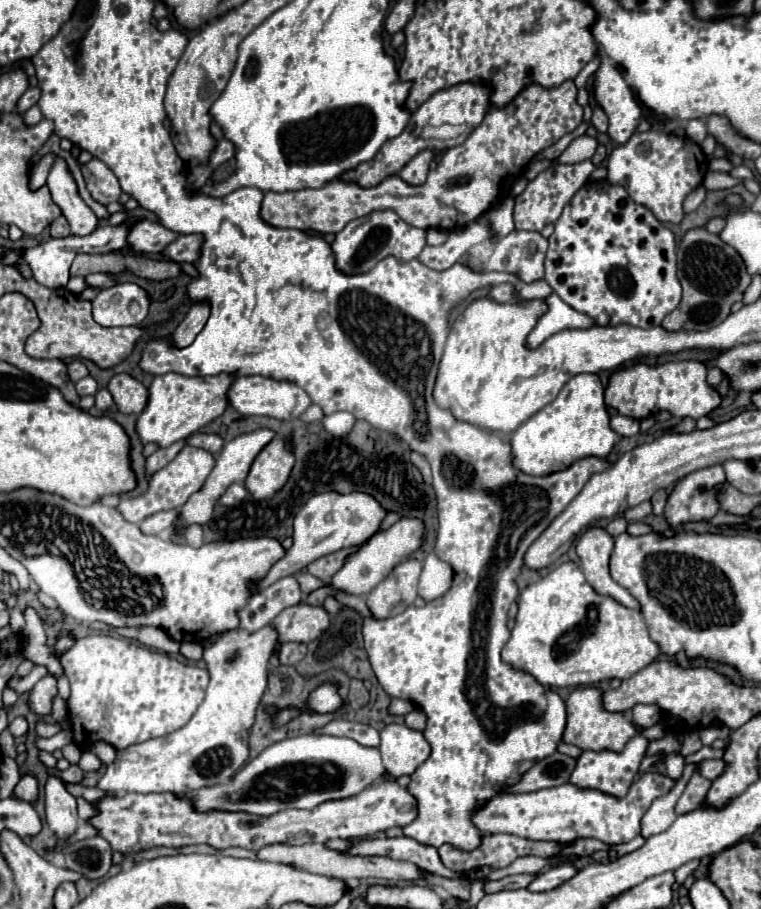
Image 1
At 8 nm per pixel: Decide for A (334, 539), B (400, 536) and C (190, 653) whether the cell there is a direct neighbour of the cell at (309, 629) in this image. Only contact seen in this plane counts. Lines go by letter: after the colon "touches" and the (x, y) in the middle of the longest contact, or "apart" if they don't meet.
A: apart
B: touches (311, 604)
C: apart

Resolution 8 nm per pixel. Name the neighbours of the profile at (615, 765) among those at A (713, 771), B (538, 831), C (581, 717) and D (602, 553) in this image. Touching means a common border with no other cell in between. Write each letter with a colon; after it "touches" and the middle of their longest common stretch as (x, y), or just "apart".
A: apart
B: touches (603, 791)
C: touches (617, 751)
D: apart

